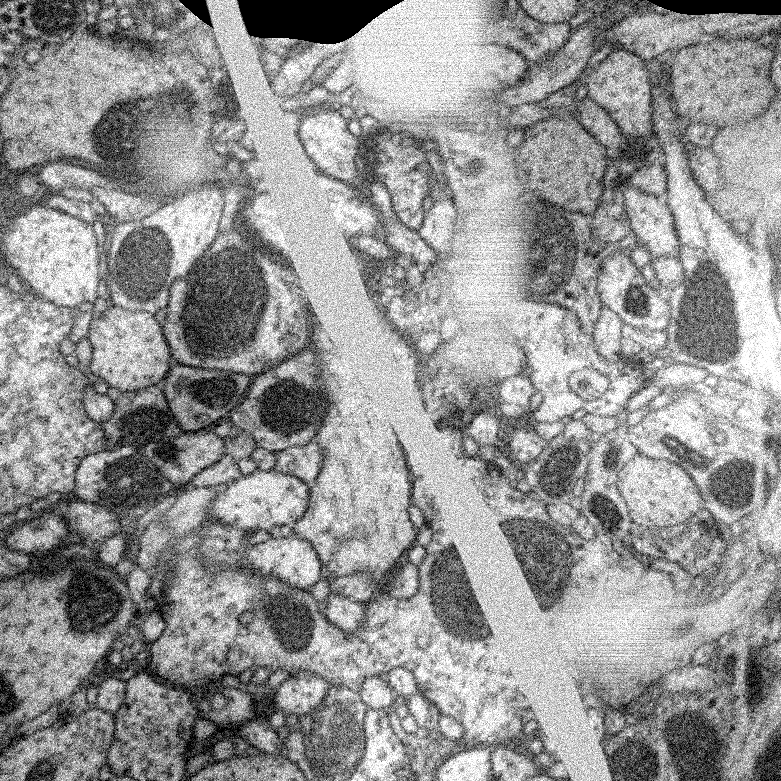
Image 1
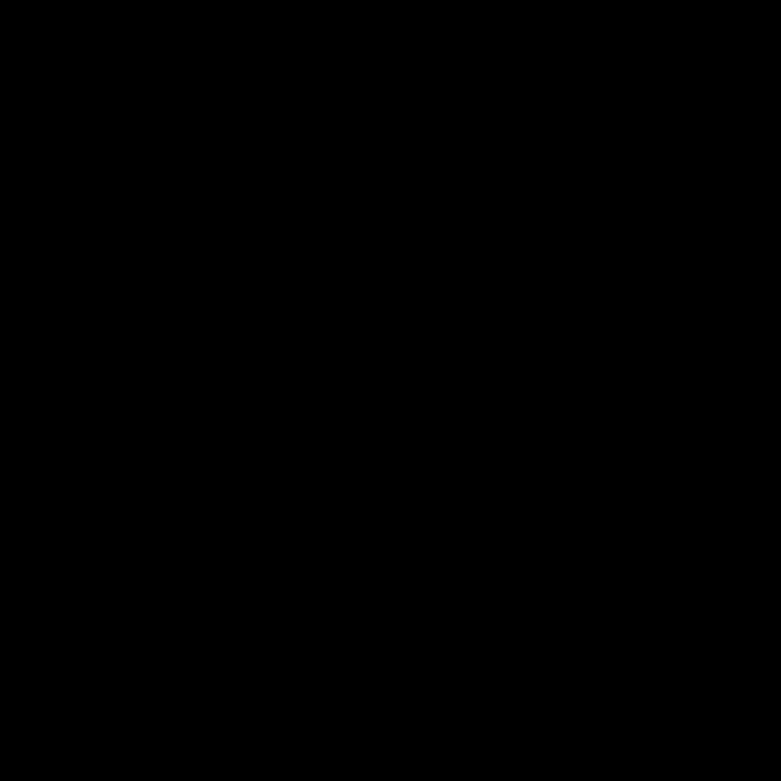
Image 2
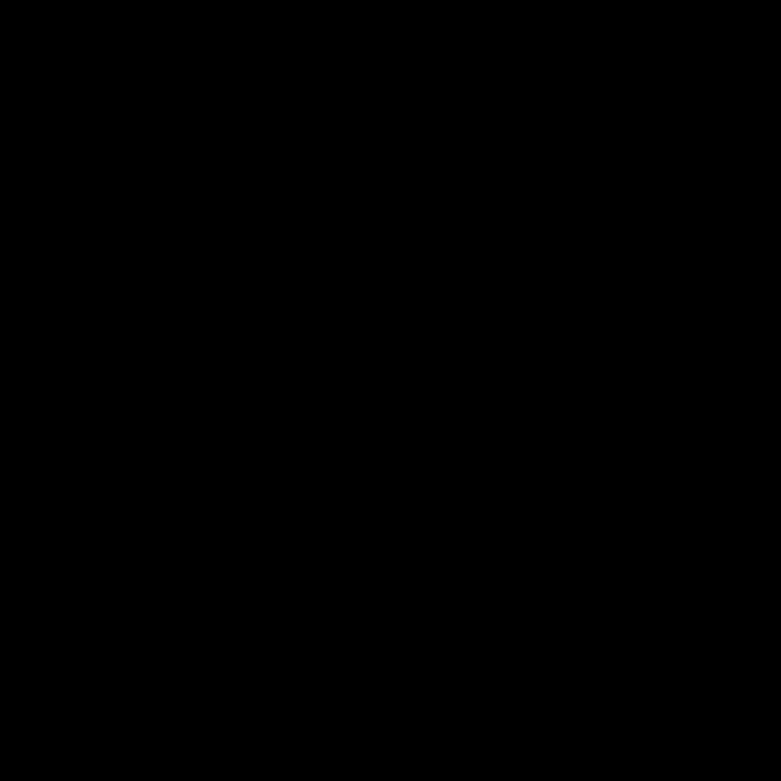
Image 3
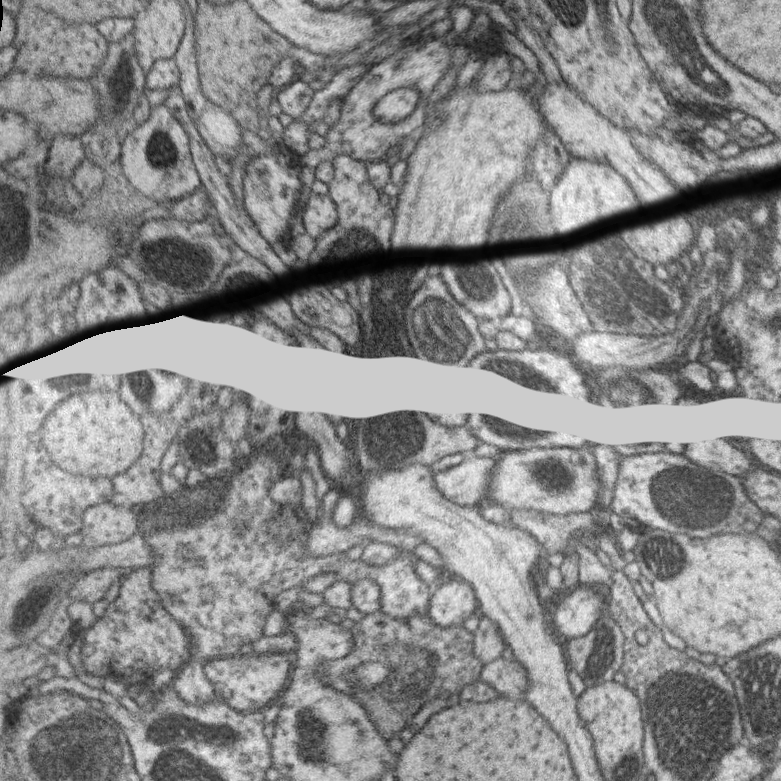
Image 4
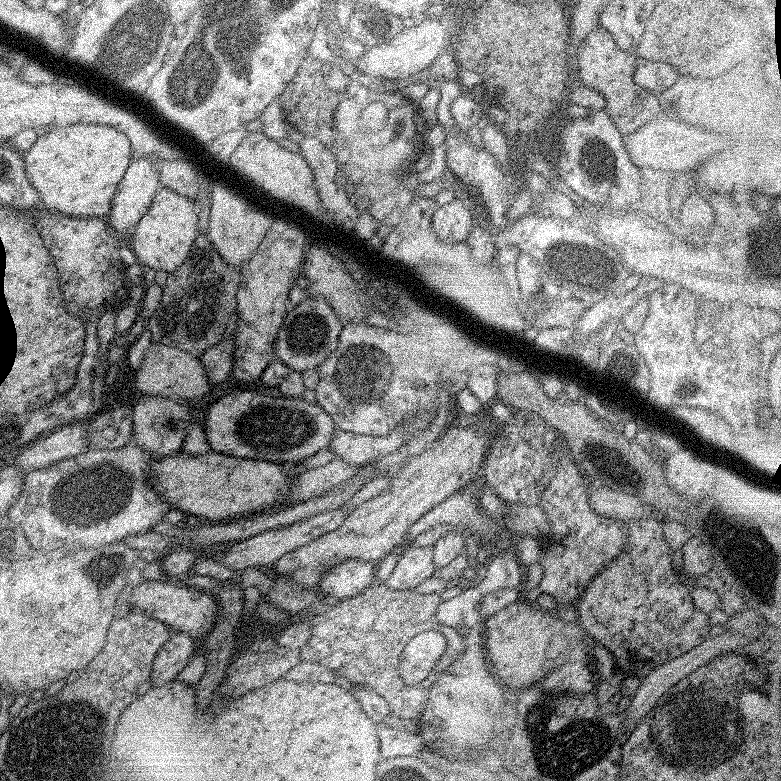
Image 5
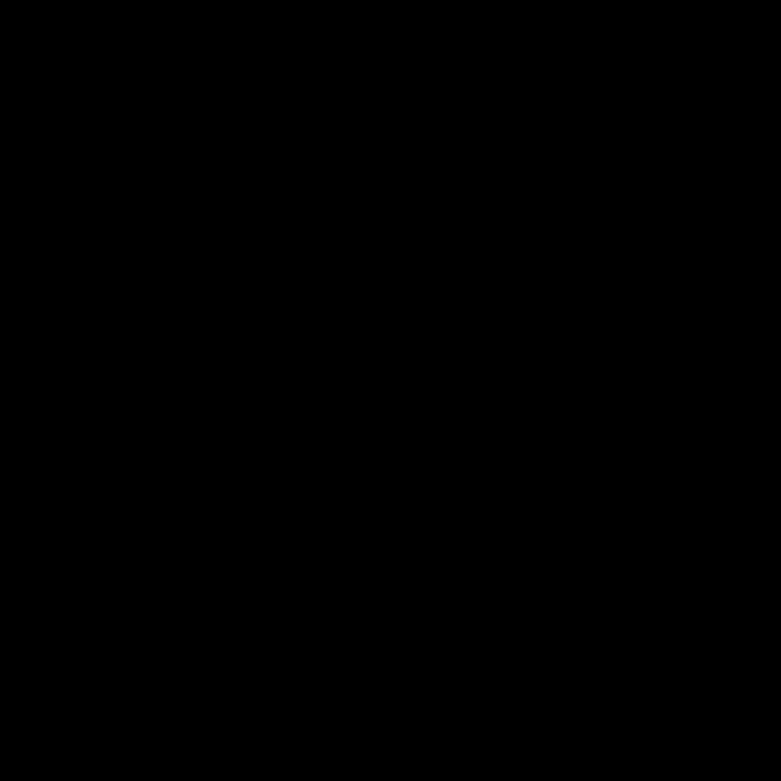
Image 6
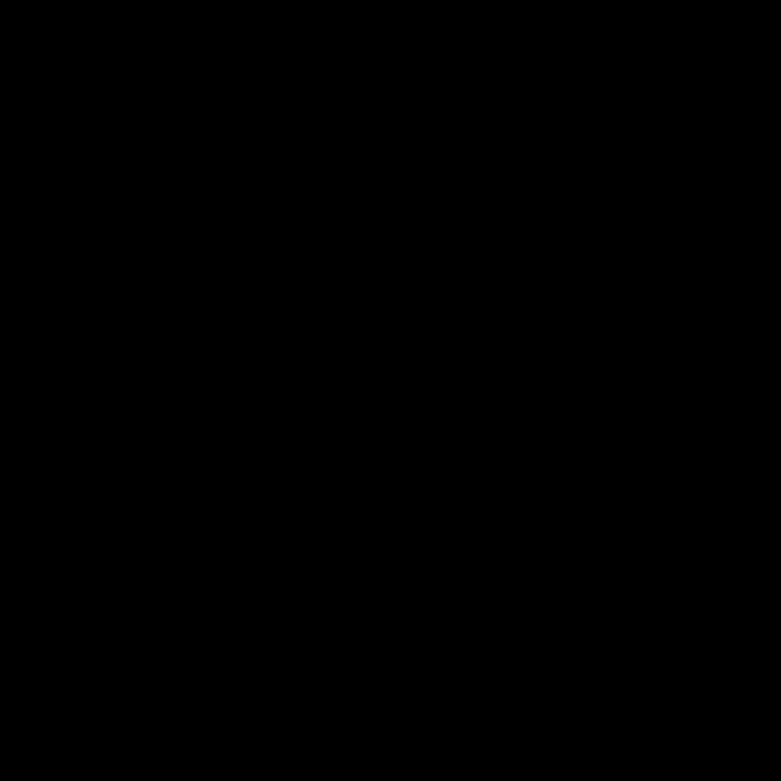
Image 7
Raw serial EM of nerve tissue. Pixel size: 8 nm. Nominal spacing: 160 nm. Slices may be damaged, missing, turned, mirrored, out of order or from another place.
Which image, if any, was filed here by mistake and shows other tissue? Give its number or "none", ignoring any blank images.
none

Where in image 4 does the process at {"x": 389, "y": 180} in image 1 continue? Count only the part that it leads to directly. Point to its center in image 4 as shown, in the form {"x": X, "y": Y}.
{"x": 419, "y": 64}

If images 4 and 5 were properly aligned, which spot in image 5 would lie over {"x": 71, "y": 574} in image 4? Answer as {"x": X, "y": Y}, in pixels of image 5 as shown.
{"x": 718, "y": 536}

